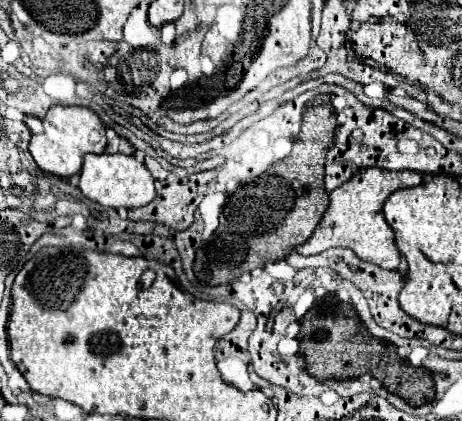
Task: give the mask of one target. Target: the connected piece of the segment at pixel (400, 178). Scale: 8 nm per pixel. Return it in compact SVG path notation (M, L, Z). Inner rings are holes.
M378 167L358 171L348 183L330 193L330 205L322 221L318 223L312 237L306 243L298 245L296 251L300 255L318 255L320 251L326 251L330 247L348 247L362 261L374 263L384 269L396 269L400 263L400 253L394 243L394 231L382 215L382 205L394 191L416 187L420 183L422 175L416 171L384 171Z

